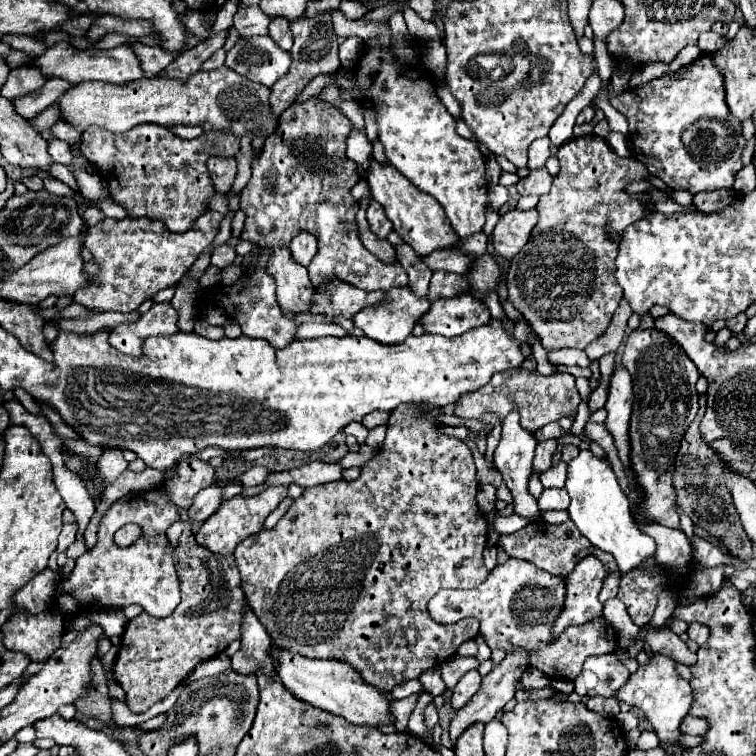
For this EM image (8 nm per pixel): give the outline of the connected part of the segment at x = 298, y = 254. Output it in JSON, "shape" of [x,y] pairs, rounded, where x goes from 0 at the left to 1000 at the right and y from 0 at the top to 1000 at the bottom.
{"shape":[[[397,307],[394,312],[389,312],[389,317],[384,320],[384,331],[392,347],[407,352],[410,344],[415,341],[415,336],[421,333],[421,317],[413,307]]]}

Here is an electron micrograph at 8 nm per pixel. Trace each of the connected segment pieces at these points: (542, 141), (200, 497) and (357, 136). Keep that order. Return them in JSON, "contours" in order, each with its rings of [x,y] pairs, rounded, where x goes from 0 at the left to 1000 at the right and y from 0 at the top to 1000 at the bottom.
{"contours":[[[[712,183],[701,190],[698,197],[698,222],[706,225],[706,222],[714,222],[721,220],[725,206],[728,206],[728,183]]],[[[283,638],[280,643],[275,643],[267,651],[262,651],[257,656],[257,667],[249,675],[251,685],[259,688],[259,690],[270,690],[272,685],[278,685],[294,667],[294,648],[296,646]]],[[[466,169],[463,180],[460,180],[460,198],[458,198],[460,209],[474,214],[476,220],[481,220],[481,225],[487,222],[487,209],[492,204],[492,190],[484,183],[484,172],[481,169]]]]}

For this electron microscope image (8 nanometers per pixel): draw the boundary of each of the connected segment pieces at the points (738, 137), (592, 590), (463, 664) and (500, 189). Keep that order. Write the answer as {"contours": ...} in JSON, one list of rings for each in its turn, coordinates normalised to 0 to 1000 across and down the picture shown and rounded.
{"contours":[[[[937,71],[926,74],[897,95],[878,98],[852,114],[825,122],[823,127],[812,127],[807,116],[804,122],[810,140],[831,159],[831,188],[839,209],[849,212],[849,217],[854,217],[862,233],[870,233],[892,251],[910,251],[915,257],[968,249],[971,233],[981,222],[979,206],[987,193],[987,185],[981,180],[981,167],[971,156],[966,156],[966,148],[958,135],[955,98],[942,87]]],[[[775,735],[751,762],[749,762],[749,794],[738,820],[730,828],[730,841],[738,844],[751,828],[767,828],[796,815],[796,799],[791,796],[791,783],[802,754],[788,735]]],[[[598,868],[585,878],[585,899],[590,910],[601,910],[603,902],[614,894],[614,889],[632,884],[630,870],[614,870],[614,868]]],[[[664,243],[648,246],[648,251],[646,251],[646,262],[648,262],[648,272],[651,272],[653,278],[661,278],[664,270],[672,265],[672,249],[664,246]]]]}

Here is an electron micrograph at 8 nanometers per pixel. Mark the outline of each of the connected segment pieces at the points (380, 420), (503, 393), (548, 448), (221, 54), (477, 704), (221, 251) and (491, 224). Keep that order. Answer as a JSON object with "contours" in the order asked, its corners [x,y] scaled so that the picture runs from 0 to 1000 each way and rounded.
{"contours":[[[[496,542],[489,550],[484,550],[484,556],[479,556],[479,561],[481,561],[484,566],[495,566],[495,563],[511,561],[516,548],[517,544]]],[[[688,487],[688,489],[672,489],[672,492],[659,492],[651,497],[648,508],[638,511],[632,519],[619,519],[611,524],[603,534],[601,548],[611,553],[635,553],[638,545],[656,545],[661,556],[683,537],[688,542],[688,561],[698,569],[706,571],[717,566],[725,558],[741,556],[741,550],[757,550],[762,548],[767,532],[767,521],[759,508],[757,495],[735,492],[730,497],[714,497],[712,492]]],[[[726,581],[713,585],[705,607],[705,624],[718,626],[730,618],[730,604],[737,595],[737,582]]],[[[291,63],[291,66],[286,66],[270,85],[267,85],[267,93],[286,93],[286,90],[291,90],[294,85],[296,85],[296,77],[299,77],[299,69],[296,69],[296,63]]],[[[685,854],[685,857],[677,857],[675,862],[669,862],[669,868],[667,868],[667,873],[661,878],[651,881],[651,889],[638,897],[638,910],[630,915],[630,921],[611,939],[606,939],[603,950],[598,952],[598,958],[595,958],[595,974],[598,974],[598,979],[603,979],[611,971],[611,966],[619,963],[627,955],[640,955],[640,958],[648,955],[656,947],[656,942],[664,939],[667,931],[675,923],[680,923],[685,897],[698,884],[698,873],[701,873],[701,862],[696,857]]],[[[296,323],[296,325],[288,325],[283,333],[280,333],[280,349],[288,352],[291,357],[304,352],[312,341],[312,328],[304,325],[304,323]]],[[[647,271],[642,274],[642,286],[643,286],[643,295],[639,302],[639,307],[647,313],[651,310],[651,306],[657,296],[661,284],[659,280],[649,276]]]]}

